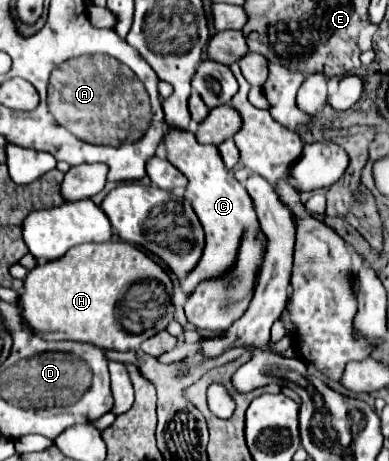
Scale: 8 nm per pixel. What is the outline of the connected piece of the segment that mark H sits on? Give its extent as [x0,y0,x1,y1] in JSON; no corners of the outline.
[20,240,174,350]

